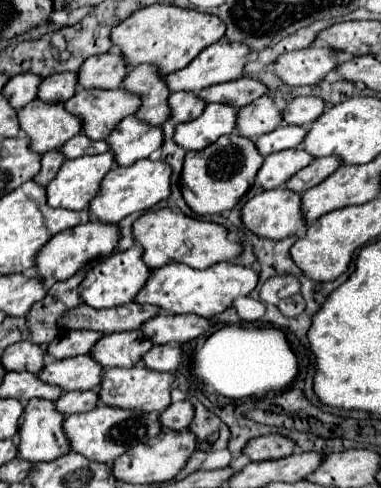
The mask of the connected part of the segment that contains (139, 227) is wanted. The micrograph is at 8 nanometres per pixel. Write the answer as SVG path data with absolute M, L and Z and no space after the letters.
M169 207L143 213L139 221L133 223L133 233L135 233L135 241L139 241L139 245L145 249L143 257L151 269L163 267L169 261L187 263L189 267L195 269L207 269L221 261L233 261L243 253L243 245L239 241L231 241L227 237L229 231L223 225L193 219Z

